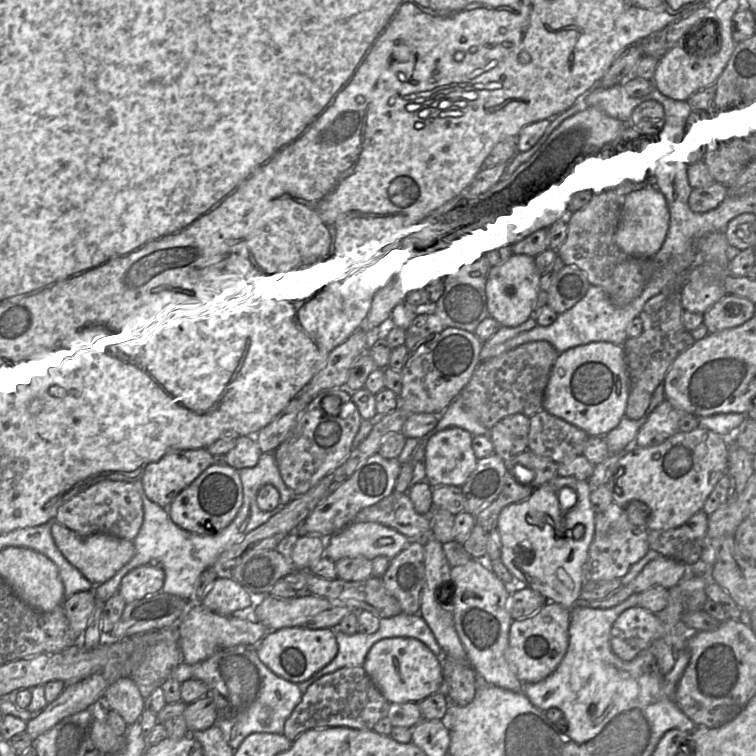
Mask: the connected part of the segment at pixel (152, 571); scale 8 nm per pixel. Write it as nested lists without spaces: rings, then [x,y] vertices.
[[[146,564],[130,570],[121,581],[118,593],[126,603],[143,599],[162,590],[165,572],[157,564]]]

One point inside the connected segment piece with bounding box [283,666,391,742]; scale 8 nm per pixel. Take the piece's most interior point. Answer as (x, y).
(348, 697)

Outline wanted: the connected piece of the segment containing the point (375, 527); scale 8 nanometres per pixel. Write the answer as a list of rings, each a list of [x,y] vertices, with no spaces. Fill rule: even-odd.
[[[353,522],[326,539],[325,555],[334,562],[345,557],[394,558],[409,543],[405,535],[377,522]]]

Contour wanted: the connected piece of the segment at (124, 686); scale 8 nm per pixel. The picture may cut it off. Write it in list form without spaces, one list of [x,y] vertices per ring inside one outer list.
[[[130,677],[119,678],[111,683],[104,700],[107,708],[119,712],[128,725],[138,721],[145,709],[145,699],[139,686]]]

